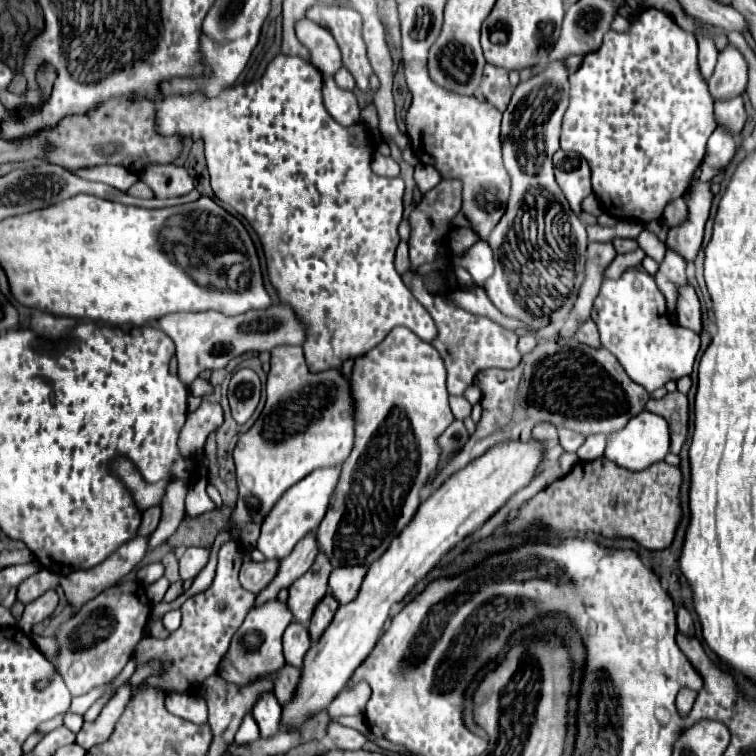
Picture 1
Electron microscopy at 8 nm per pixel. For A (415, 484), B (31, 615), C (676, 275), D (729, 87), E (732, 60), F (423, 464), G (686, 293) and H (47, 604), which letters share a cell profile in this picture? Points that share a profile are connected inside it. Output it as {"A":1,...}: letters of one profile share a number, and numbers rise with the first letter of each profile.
{"A":1,"B":2,"C":3,"D":4,"E":4,"F":1,"G":5,"H":2}

